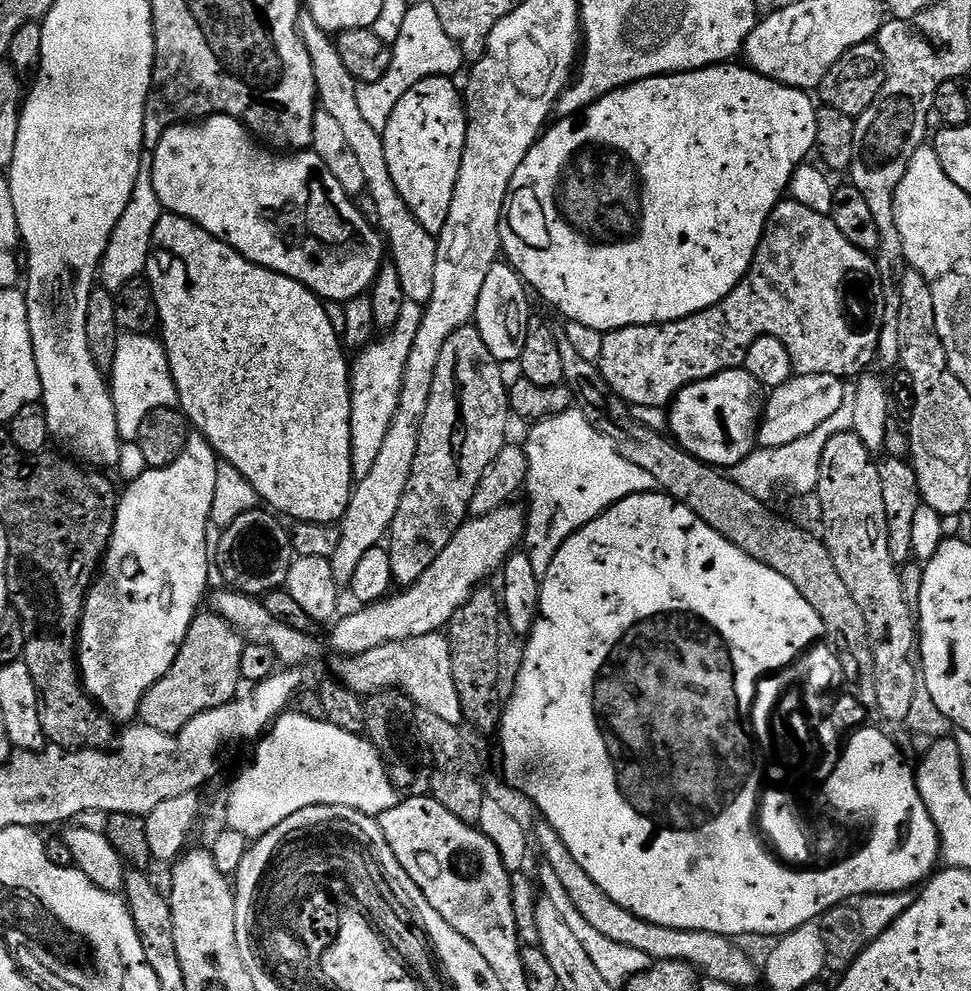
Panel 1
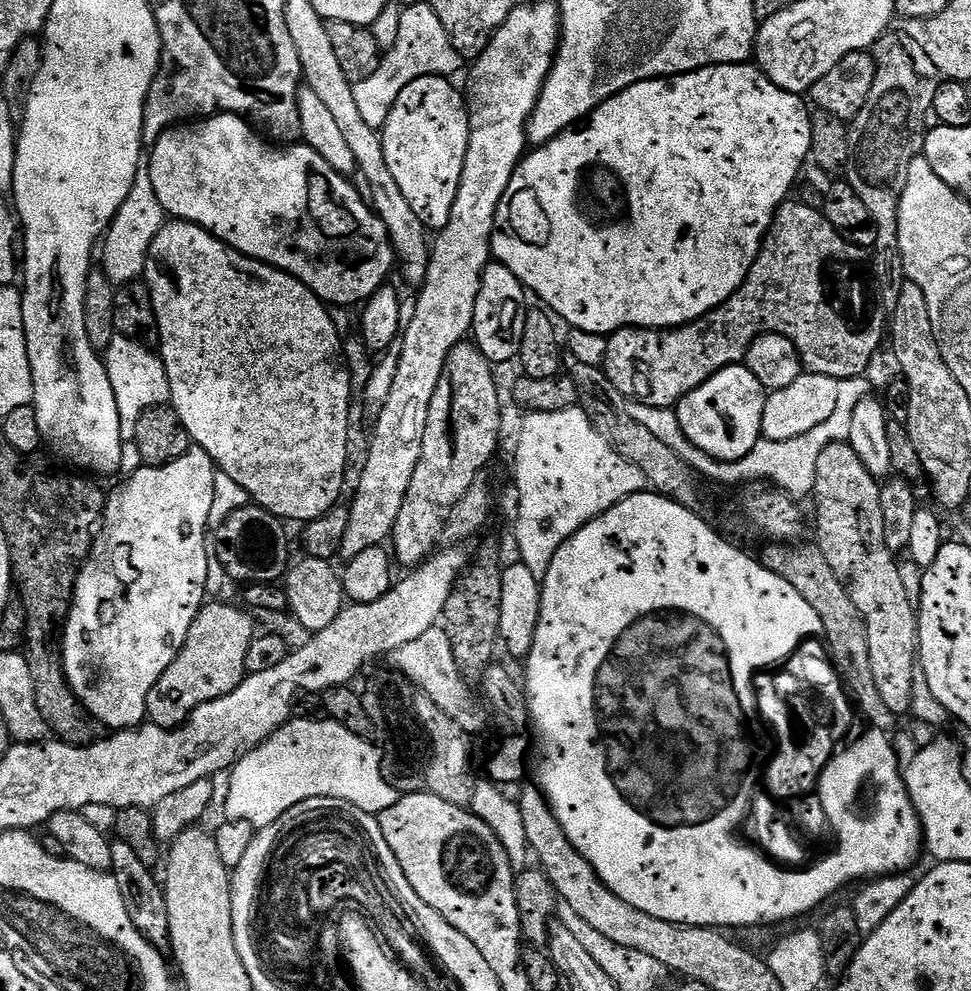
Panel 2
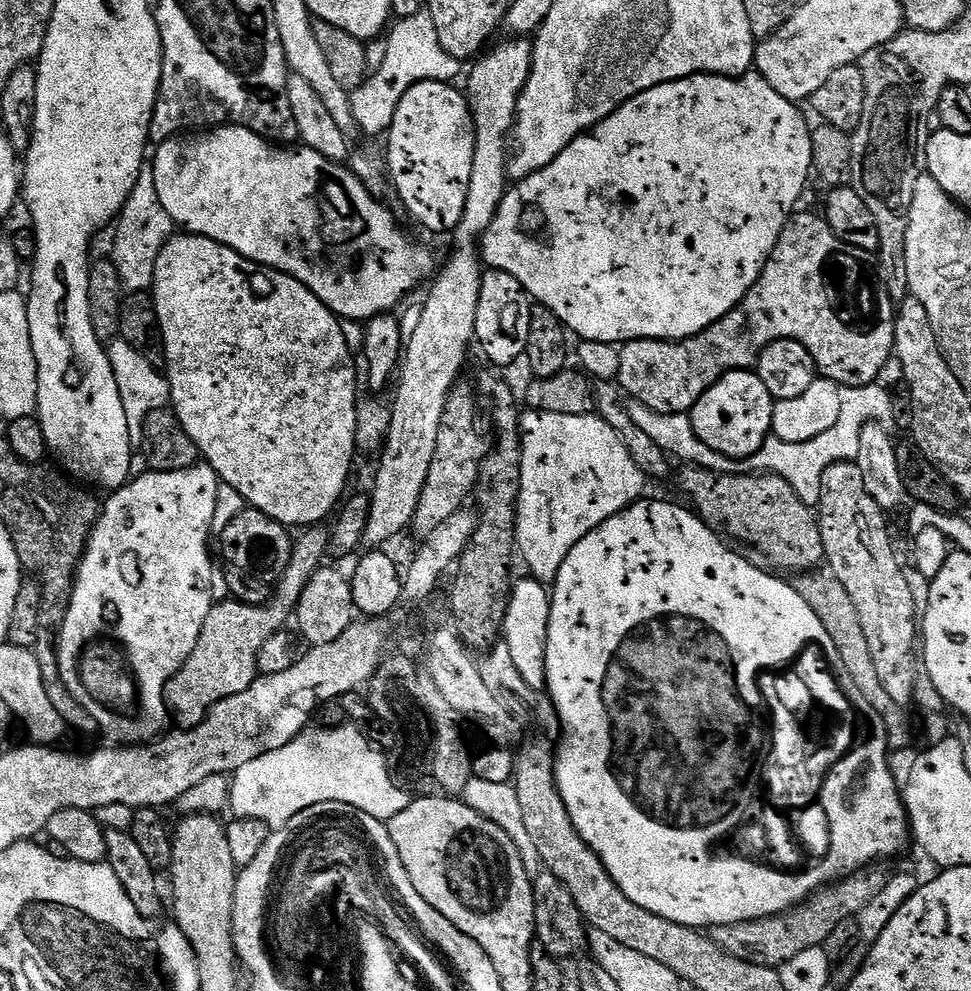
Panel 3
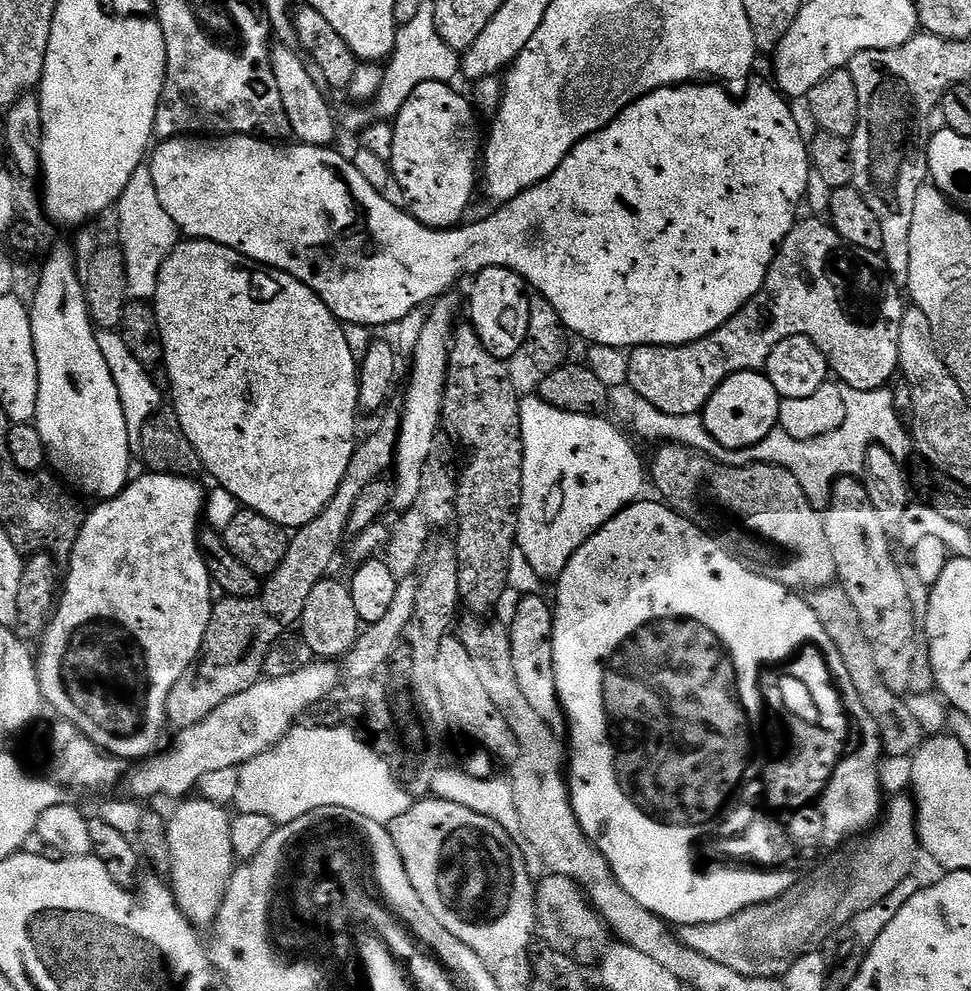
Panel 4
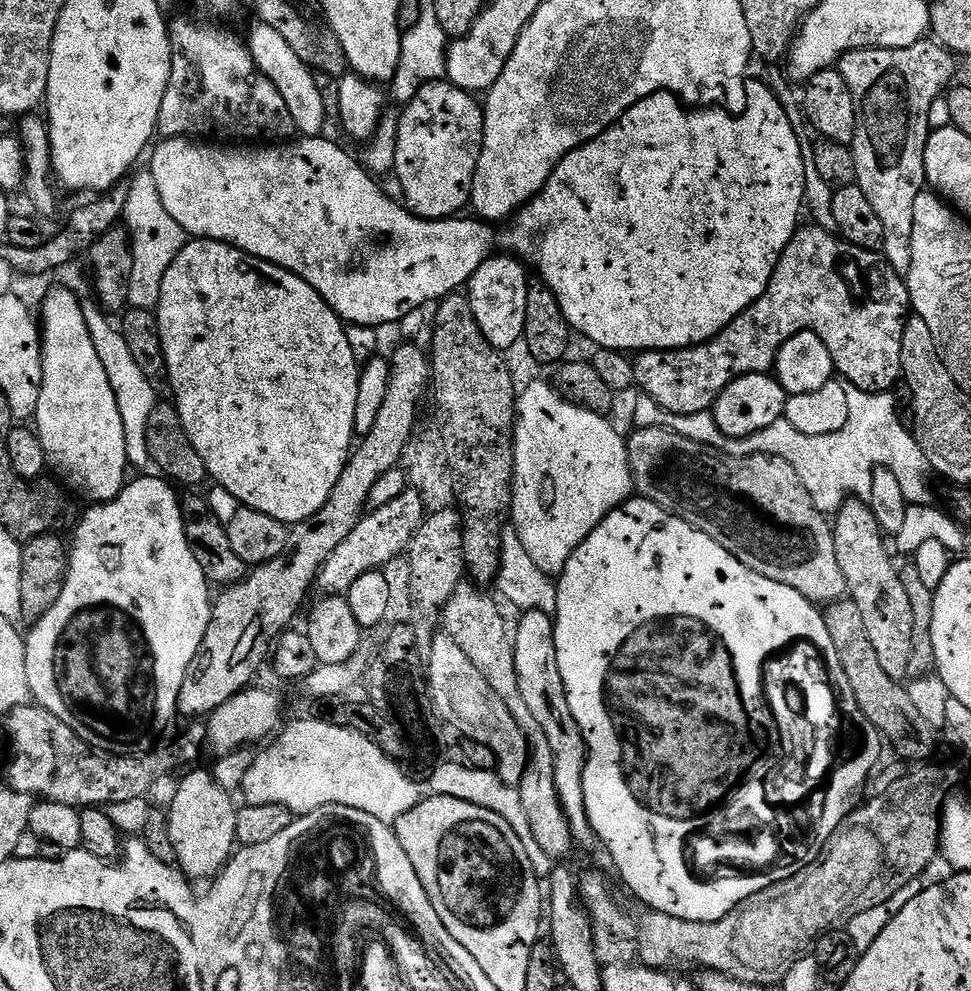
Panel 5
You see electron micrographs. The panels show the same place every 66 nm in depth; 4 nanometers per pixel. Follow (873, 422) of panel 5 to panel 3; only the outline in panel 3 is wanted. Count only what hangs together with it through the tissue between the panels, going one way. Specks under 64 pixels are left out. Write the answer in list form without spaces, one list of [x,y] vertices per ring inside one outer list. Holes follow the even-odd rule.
[[[879,383],[867,384],[861,388],[844,388],[840,393],[842,410],[838,414],[838,422],[826,430],[826,434],[818,434],[818,438],[810,438],[810,442],[782,442],[778,437],[769,435],[762,447],[754,454],[739,460],[726,454],[718,454],[718,450],[710,450],[698,434],[694,434],[692,417],[689,413],[658,414],[658,410],[650,410],[650,406],[635,402],[627,405],[630,418],[634,418],[634,426],[639,426],[649,438],[656,443],[669,457],[685,460],[688,466],[705,468],[711,472],[721,472],[731,476],[751,476],[753,474],[771,474],[780,476],[798,494],[803,504],[816,506],[822,494],[822,474],[830,465],[839,460],[855,461],[858,454],[859,435],[863,427],[872,421],[888,422],[892,418],[892,397],[889,389],[880,388]]]

